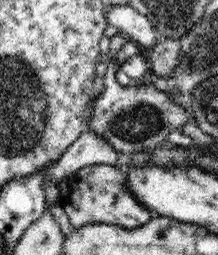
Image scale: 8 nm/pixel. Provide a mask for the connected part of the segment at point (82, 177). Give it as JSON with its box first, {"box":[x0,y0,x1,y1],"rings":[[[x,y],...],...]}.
{"box":[63,165,153,229],"rings":[[[89,165],[80,168],[73,176],[65,178],[64,181],[71,186],[67,198],[63,202],[70,224],[75,229],[94,224],[137,228],[153,218],[153,212],[139,204],[131,194],[126,186],[126,173],[120,166]]]}

